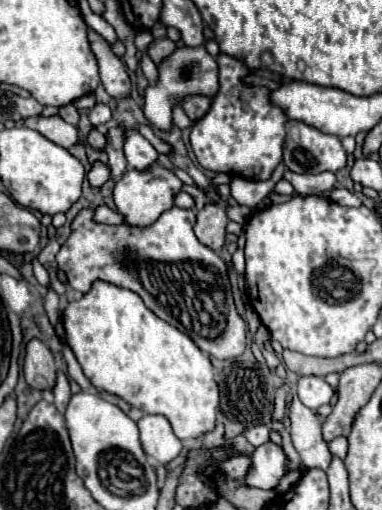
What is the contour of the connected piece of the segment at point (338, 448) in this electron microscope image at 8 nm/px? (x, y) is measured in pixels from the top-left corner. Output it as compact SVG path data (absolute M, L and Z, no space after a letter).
M344 436L334 438L328 446L330 446L330 452L332 452L334 456L338 456L338 458L344 458L344 456L346 456L346 452L348 452L348 442L346 442L346 438L344 438Z

